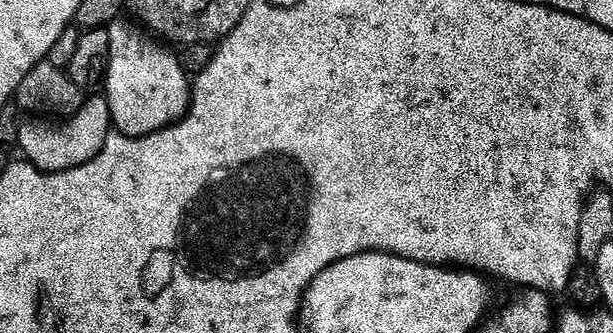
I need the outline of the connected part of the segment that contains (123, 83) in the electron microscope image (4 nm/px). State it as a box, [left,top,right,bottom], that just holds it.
[105,21,193,139]

